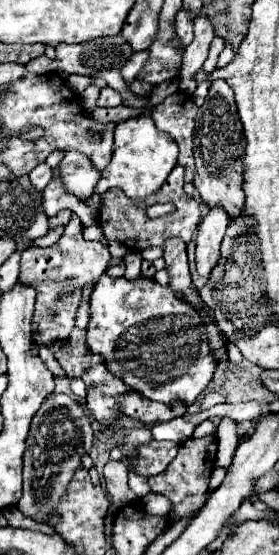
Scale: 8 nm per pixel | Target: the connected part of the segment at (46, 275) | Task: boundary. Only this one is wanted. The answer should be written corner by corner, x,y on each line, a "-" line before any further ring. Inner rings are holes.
72,214
68,226
64,228
62,238
52,244
50,248
28,248
24,252
24,264
20,266
20,282
26,282
36,288
36,312
32,324
38,326
42,344
48,344
52,340
64,340
70,336
74,322
76,322
76,310
78,302
82,299
82,286
90,280
98,280
110,262
110,252
106,244
102,242
88,242
82,238
82,222
76,214
-
76,278
76,288
70,292
62,290
62,284
66,280

